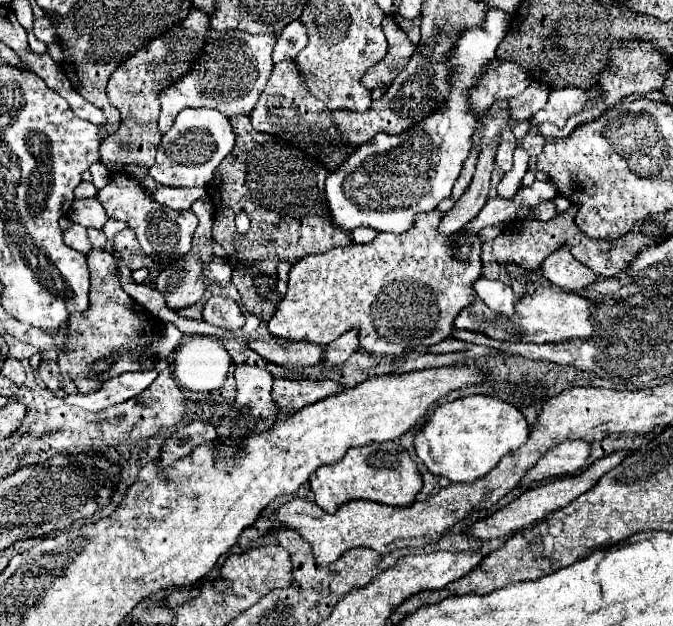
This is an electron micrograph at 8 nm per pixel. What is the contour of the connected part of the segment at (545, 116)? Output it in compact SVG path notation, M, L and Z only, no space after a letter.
M594 84L590 90L582 90L582 88L552 90L546 106L532 118L532 122L534 124L550 122L550 124L562 128L572 114L582 112L586 106L594 104L600 98L602 98L602 90L598 84Z

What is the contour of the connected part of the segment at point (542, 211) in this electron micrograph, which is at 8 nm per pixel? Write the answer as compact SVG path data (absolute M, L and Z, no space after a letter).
M542 202L538 204L536 208L532 208L526 216L526 220L532 220L532 216L536 220L542 220L542 222L548 222L552 216L554 216L554 202Z

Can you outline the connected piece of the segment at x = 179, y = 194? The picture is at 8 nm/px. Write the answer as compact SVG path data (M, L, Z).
M150 176L142 178L140 186L146 188L154 196L156 202L173 210L188 210L198 198L208 198L205 187L174 188L162 186L156 180L152 180Z

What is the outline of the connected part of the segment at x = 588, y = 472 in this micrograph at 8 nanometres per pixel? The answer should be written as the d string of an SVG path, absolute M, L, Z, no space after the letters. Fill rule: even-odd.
M618 450L618 452L612 452L612 454L608 454L608 456L600 458L600 460L596 460L592 466L588 466L586 470L582 470L582 472L576 474L576 476L564 476L564 478L558 478L558 480L554 480L554 482L536 486L536 488L524 492L524 494L522 494L520 498L516 498L514 502L510 502L506 508L494 512L492 516L488 516L488 518L484 518L484 520L478 520L478 522L470 528L468 534L476 536L476 538L480 538L480 540L494 540L494 538L510 536L510 534L514 534L516 530L522 530L522 528L526 528L526 526L532 526L532 524L544 520L546 514L568 506L568 504L570 504L572 500L576 500L580 494L588 492L588 490L600 480L602 474L606 474L606 472L612 470L612 468L616 468L626 456L628 456L626 450Z

